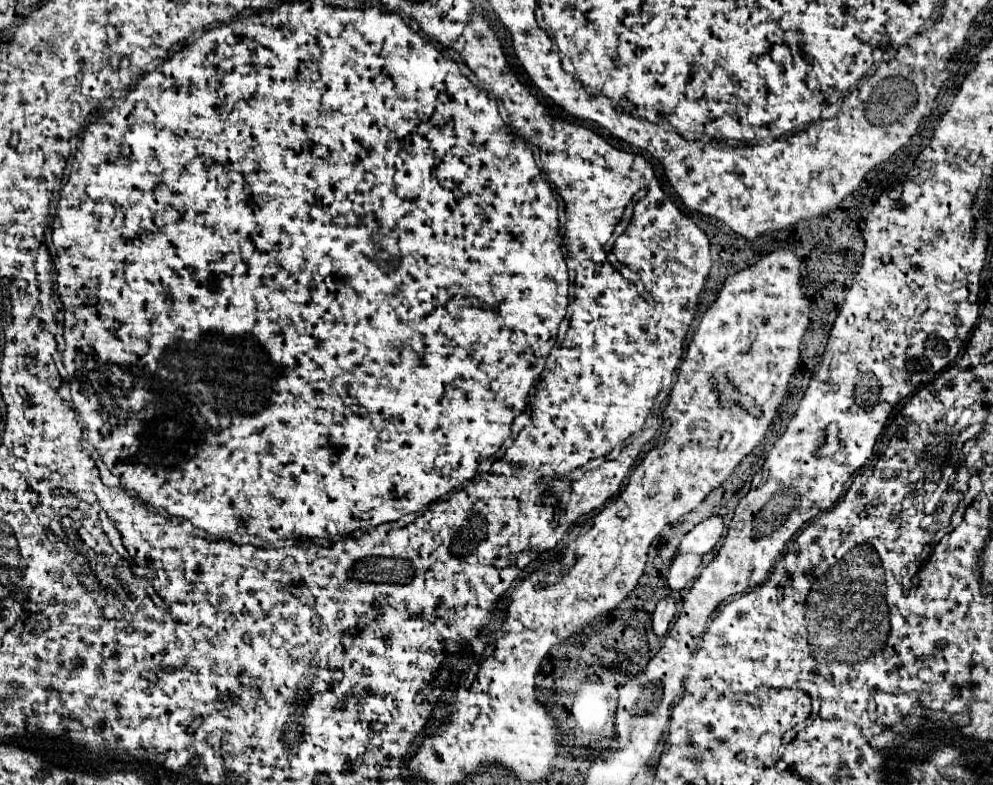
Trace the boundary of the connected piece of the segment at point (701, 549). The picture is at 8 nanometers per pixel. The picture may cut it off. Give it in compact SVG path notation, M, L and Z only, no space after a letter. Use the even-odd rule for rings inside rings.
M712 515L706 521L698 523L680 543L680 553L696 553L704 555L714 549L714 545L720 541L724 531L724 523L720 515Z

